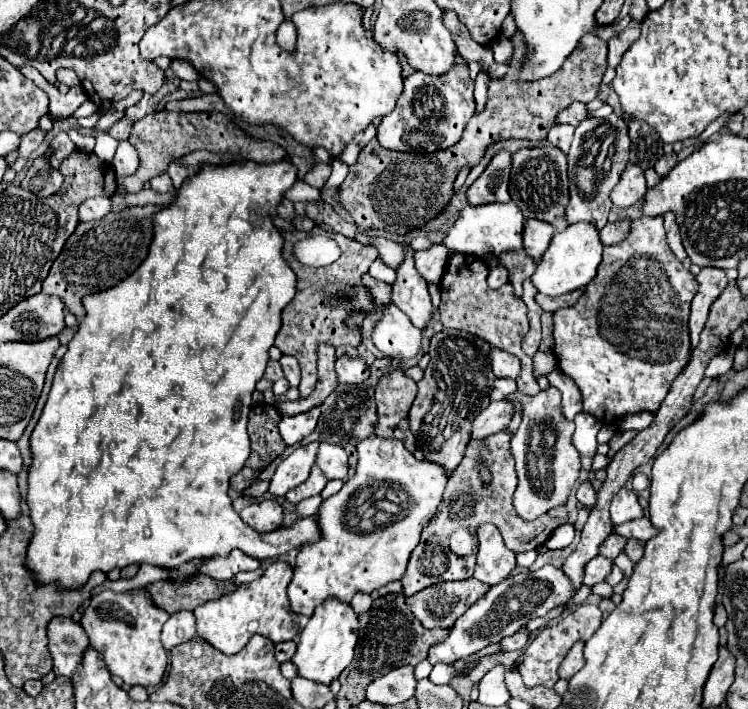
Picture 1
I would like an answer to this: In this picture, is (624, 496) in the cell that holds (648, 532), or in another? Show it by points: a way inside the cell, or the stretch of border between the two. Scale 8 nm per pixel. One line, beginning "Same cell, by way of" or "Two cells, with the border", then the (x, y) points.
Two cells, with the border (614, 529), (617, 526), (624, 524), (625, 522), (630, 522), (631, 520), (642, 518), (644, 515)

